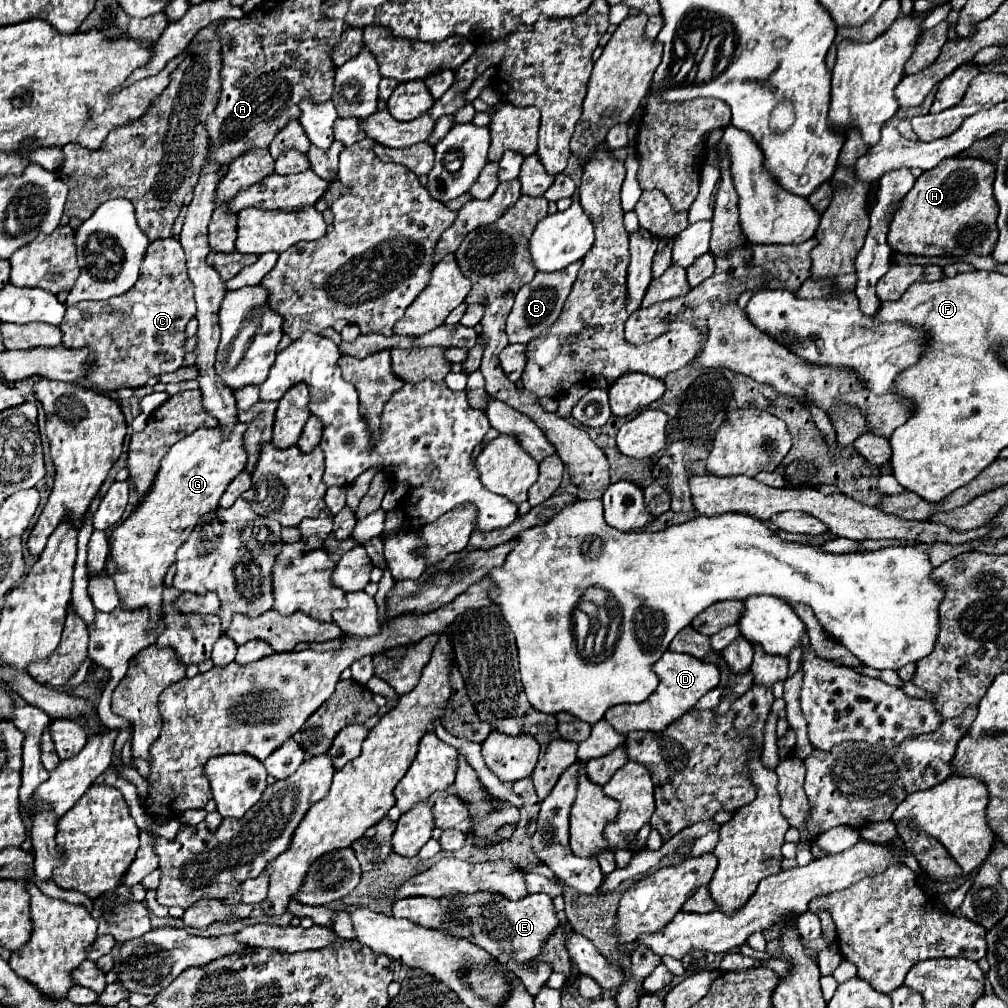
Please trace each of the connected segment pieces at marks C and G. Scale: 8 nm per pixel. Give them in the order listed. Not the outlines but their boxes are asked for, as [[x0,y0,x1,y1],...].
[[60,237,196,391],[104,423,246,631]]

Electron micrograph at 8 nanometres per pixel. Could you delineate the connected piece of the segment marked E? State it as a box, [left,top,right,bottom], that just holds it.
[392,891,558,963]

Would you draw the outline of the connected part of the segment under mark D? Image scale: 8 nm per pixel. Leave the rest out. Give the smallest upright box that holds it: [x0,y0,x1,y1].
[604,651,720,733]

